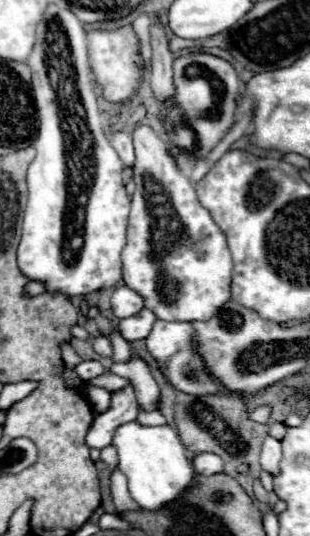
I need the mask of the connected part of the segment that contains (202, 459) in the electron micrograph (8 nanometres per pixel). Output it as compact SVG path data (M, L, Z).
M200 453L192 457L192 467L198 475L216 475L224 471L224 461L214 453Z

